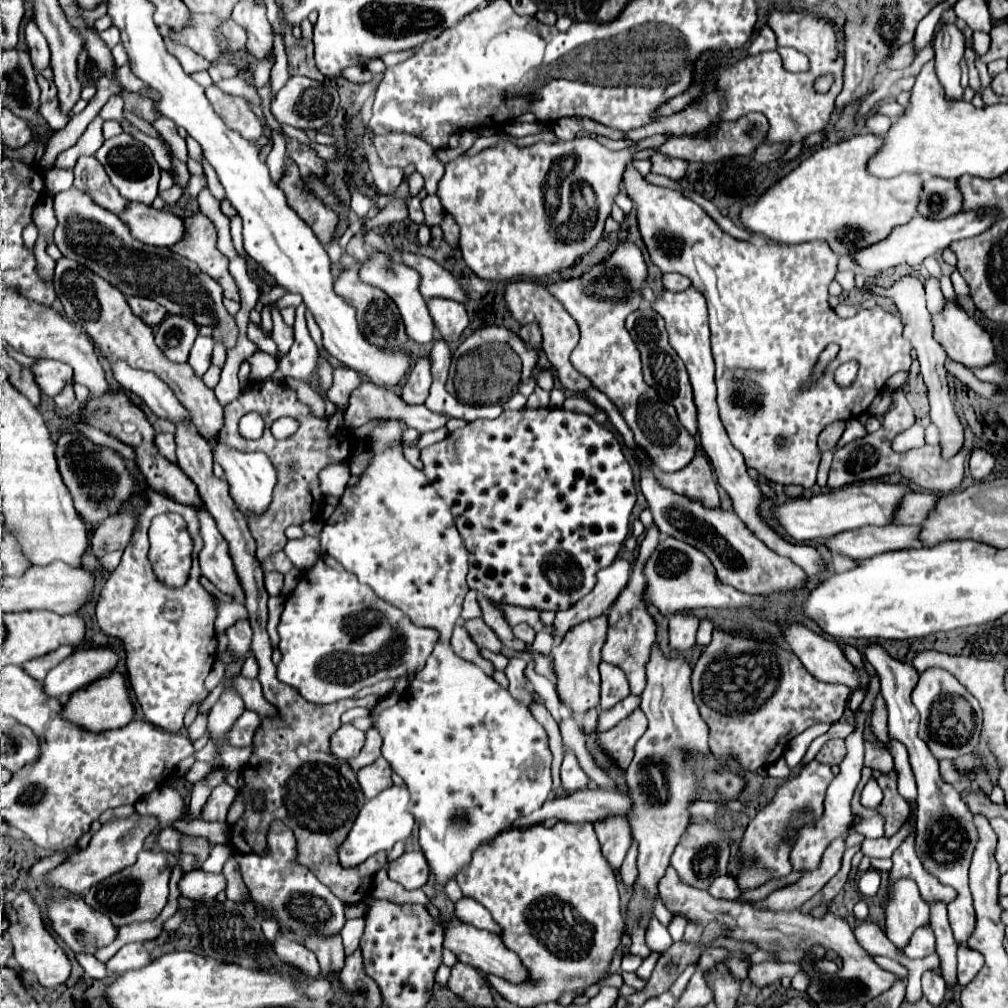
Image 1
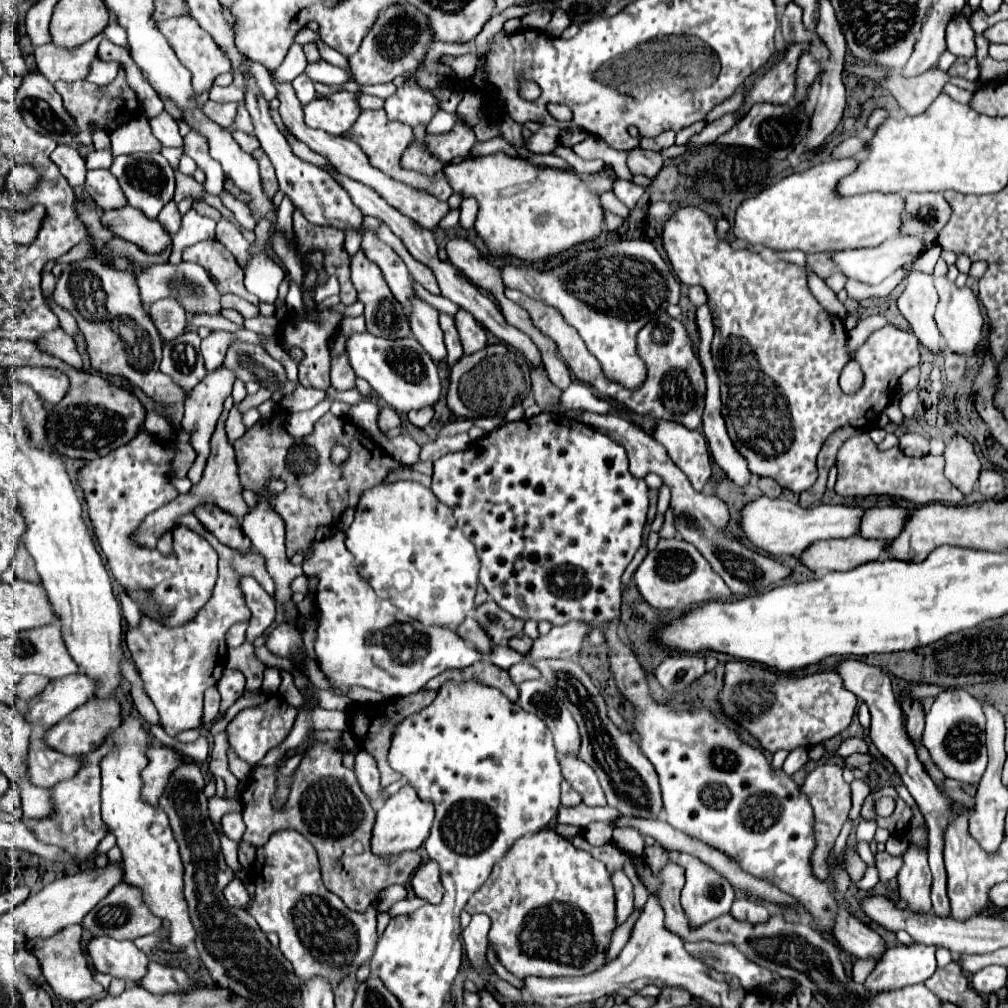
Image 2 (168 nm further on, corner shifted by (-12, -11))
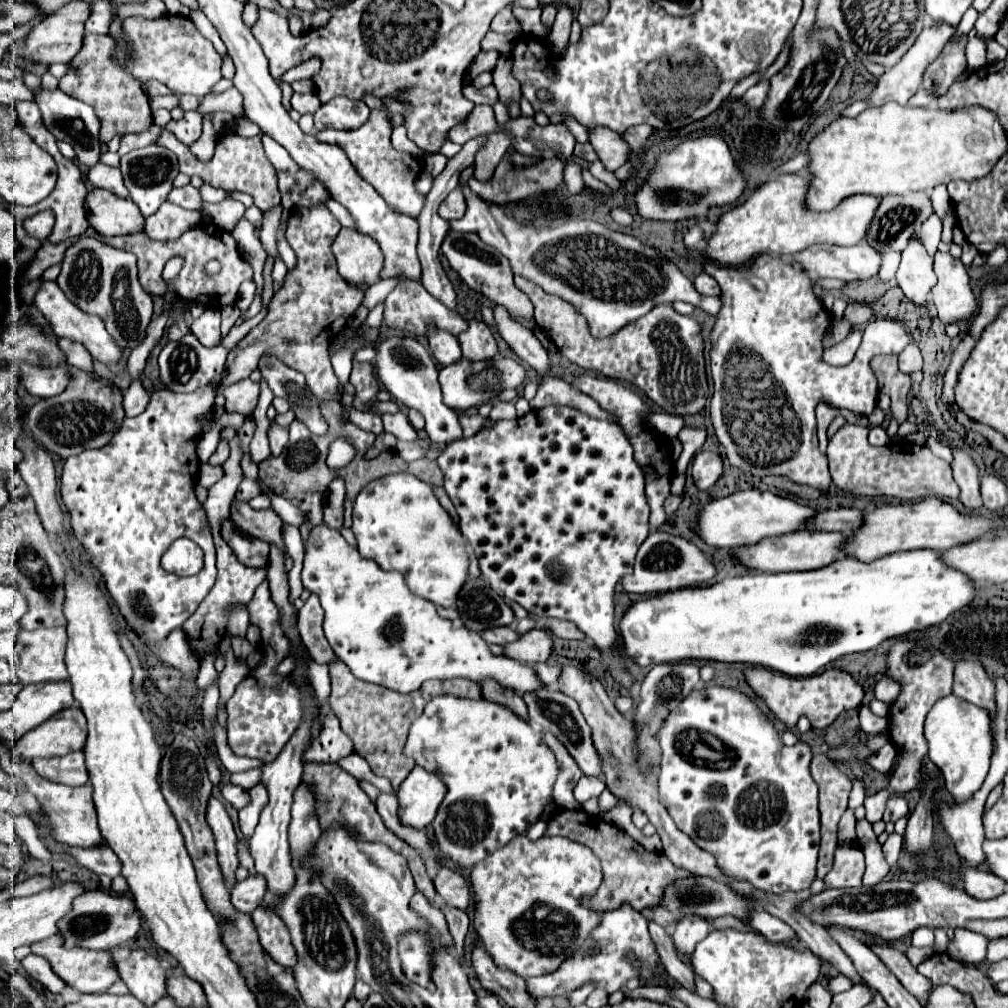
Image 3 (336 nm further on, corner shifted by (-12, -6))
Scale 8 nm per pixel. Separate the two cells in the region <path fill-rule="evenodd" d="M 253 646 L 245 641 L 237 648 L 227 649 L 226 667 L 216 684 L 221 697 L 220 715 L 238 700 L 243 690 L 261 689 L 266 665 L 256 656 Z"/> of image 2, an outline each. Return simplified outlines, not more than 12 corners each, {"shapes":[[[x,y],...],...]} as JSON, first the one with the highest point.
{"shapes":[[[245,641],[228,648],[225,668],[245,675],[247,691],[260,691],[266,665]],[[225,668],[216,687],[223,715],[246,689],[245,675]]]}

